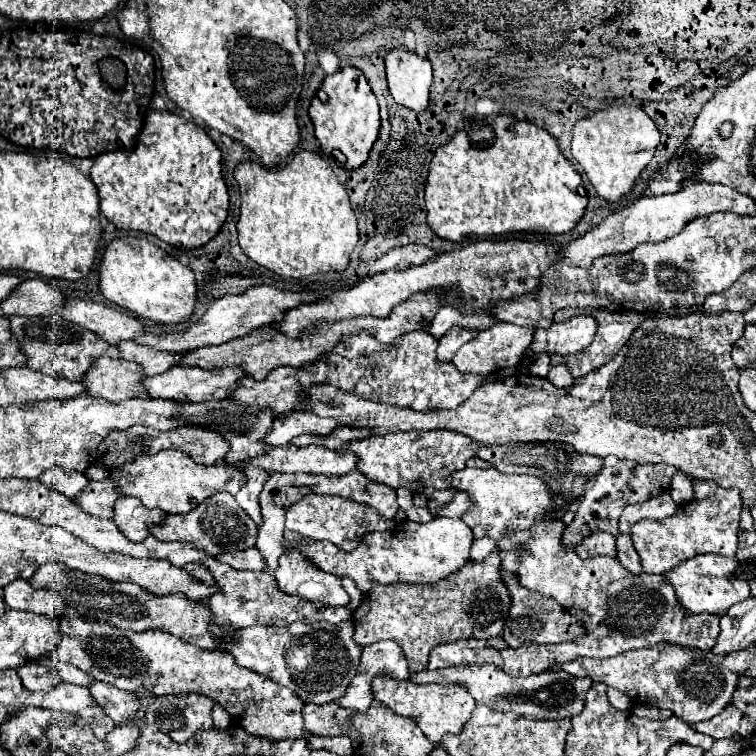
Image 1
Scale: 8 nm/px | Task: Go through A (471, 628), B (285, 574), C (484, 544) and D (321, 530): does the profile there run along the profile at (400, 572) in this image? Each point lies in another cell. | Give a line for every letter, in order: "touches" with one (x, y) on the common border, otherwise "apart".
A: touches (416, 583)
B: touches (312, 563)
C: touches (470, 549)
D: touches (355, 546)

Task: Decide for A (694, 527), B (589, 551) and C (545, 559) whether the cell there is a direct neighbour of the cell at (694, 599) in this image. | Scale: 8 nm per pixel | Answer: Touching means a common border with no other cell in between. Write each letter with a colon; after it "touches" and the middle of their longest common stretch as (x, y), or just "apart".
A: touches (698, 555)
B: apart
C: touches (683, 607)

